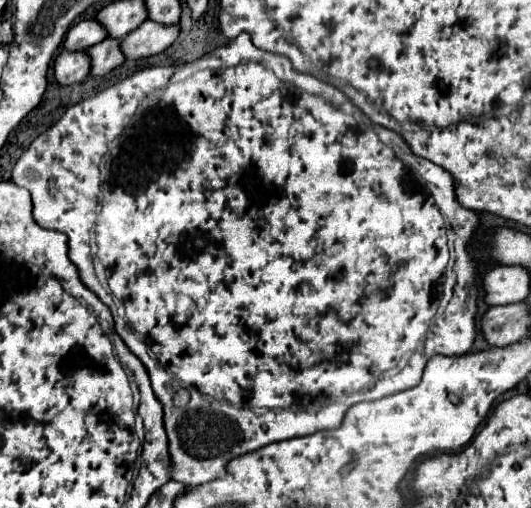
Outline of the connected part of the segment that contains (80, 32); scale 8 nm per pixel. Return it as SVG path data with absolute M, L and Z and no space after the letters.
M85 19L69 29L63 47L67 51L85 51L95 43L101 43L105 37L107 37L105 29L101 29L95 19Z

